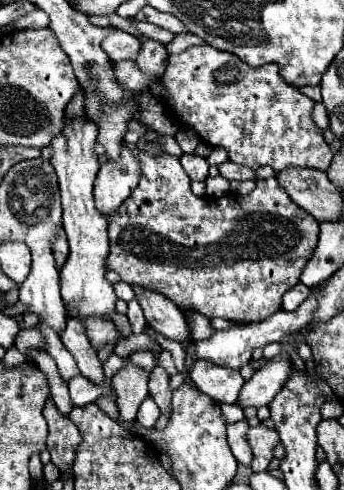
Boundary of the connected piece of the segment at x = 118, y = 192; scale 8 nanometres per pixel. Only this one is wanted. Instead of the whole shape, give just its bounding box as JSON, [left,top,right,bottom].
[93,148,139,220]

